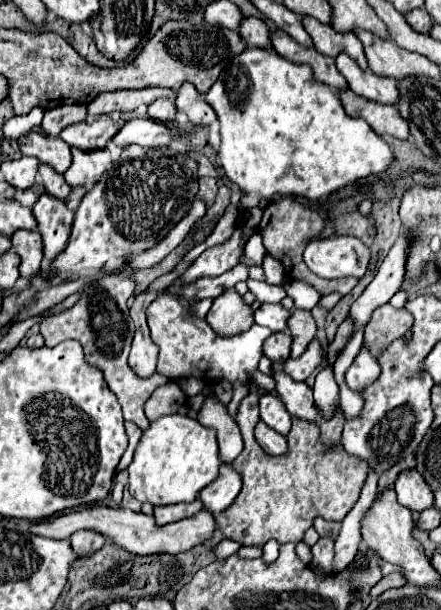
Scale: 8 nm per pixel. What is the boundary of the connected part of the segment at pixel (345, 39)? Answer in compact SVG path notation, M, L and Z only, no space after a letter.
M302 17L302 25L308 31L308 35L314 41L314 47L328 55L328 57L336 57L338 53L346 51L362 69L368 69L366 63L366 55L362 51L362 43L354 33L336 33L330 25L324 25L312 17Z

